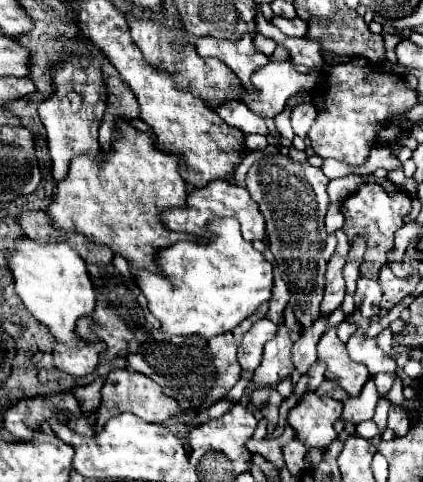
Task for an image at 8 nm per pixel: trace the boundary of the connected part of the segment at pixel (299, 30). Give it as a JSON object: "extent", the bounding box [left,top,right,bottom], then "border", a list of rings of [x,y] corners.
{"extent":[271,16,307,36],"border":[[[275,16],[271,22],[273,22],[273,26],[277,26],[285,36],[305,36],[305,34],[307,34],[307,22],[301,20],[301,18],[287,20],[287,18]]]}

